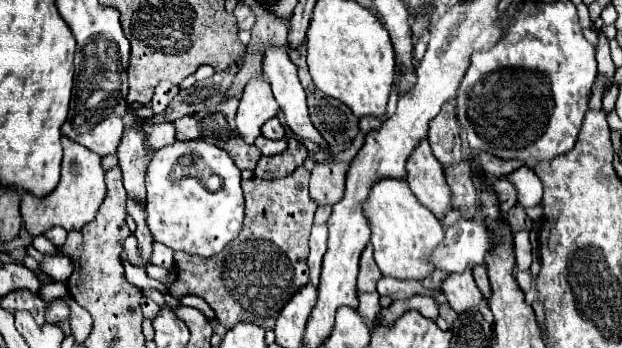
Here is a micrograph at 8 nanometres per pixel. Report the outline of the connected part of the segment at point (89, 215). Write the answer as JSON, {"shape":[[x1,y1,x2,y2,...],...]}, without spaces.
{"shape":[[62,137,64,147,64,159,62,159,62,171,60,171,60,183,58,187,44,199,36,199,28,193,22,195,20,213,24,219,24,227,32,237,44,235,50,227,62,227,66,231,78,231,86,223,90,223,96,217,96,209,100,207,100,201,106,191,104,183,104,169,100,165,100,157,82,145,68,141,68,137]]}

